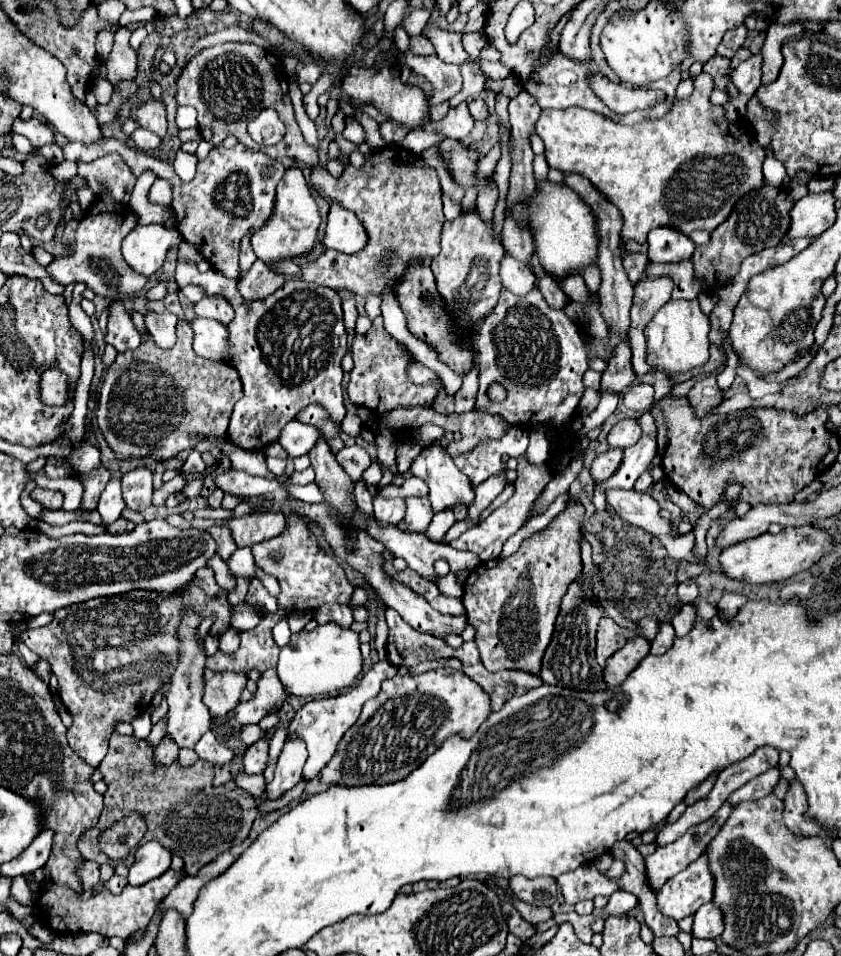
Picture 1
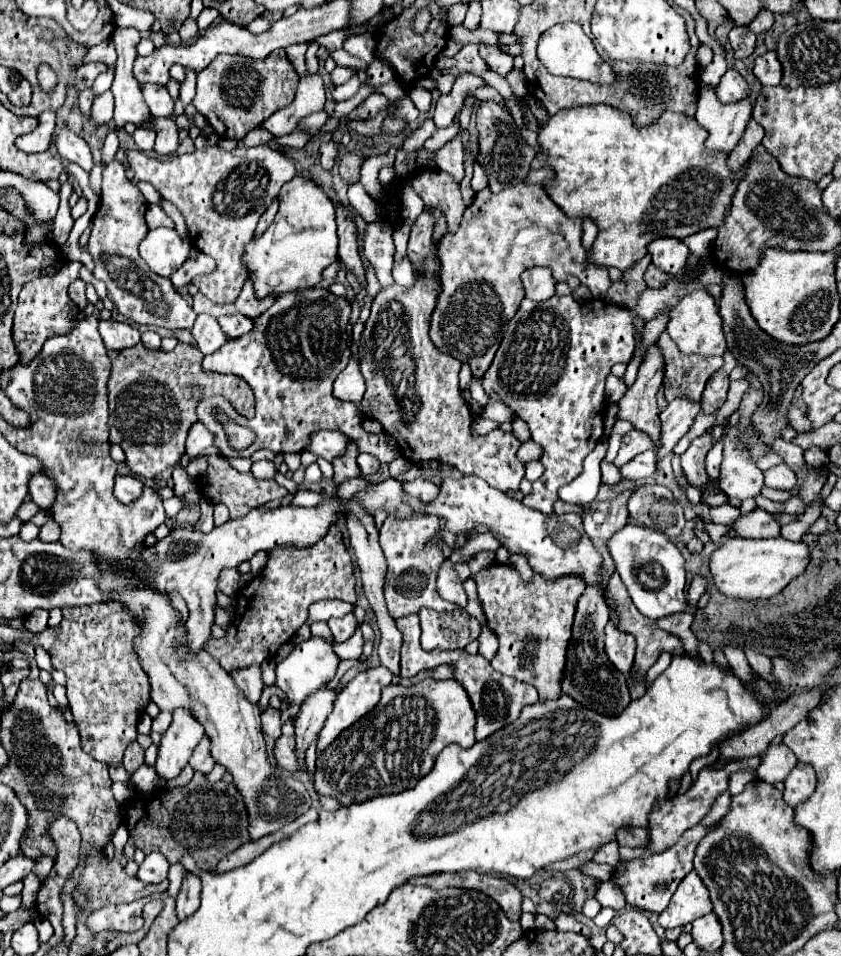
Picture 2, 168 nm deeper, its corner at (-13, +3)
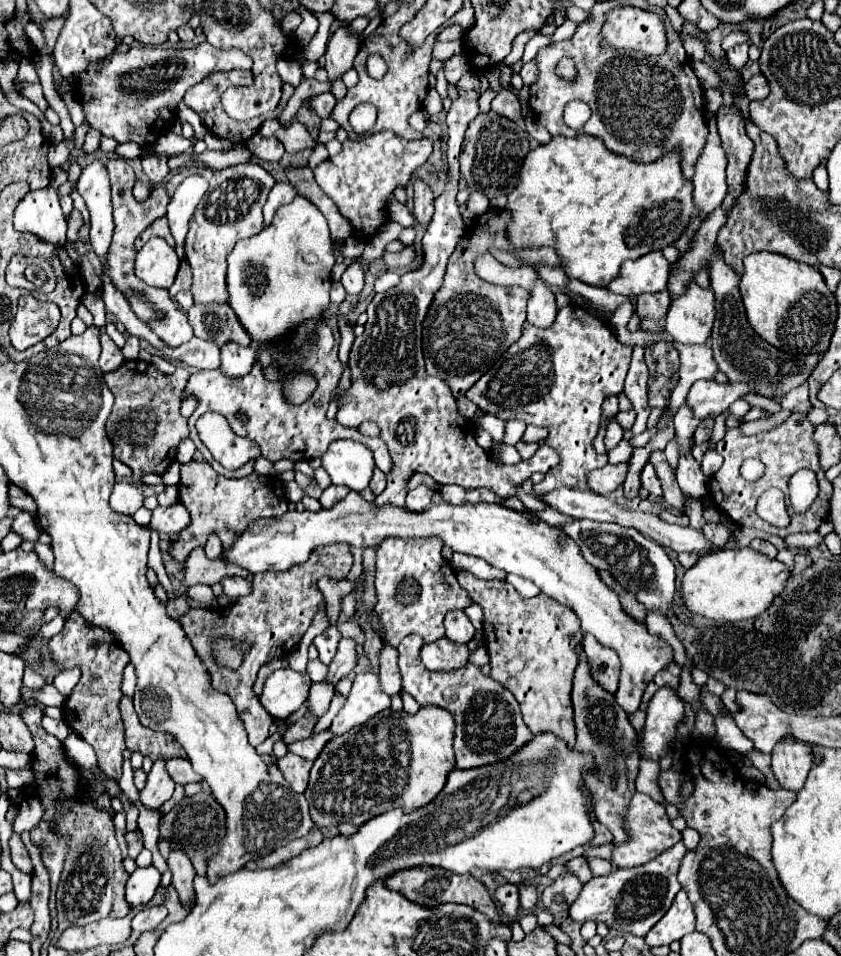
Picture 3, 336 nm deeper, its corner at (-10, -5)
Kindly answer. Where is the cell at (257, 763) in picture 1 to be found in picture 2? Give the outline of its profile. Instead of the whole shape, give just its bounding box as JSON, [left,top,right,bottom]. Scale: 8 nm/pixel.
[273,735,297,771]

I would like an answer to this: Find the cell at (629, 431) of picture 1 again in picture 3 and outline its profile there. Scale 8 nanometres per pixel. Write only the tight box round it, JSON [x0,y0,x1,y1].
[586,463,628,495]

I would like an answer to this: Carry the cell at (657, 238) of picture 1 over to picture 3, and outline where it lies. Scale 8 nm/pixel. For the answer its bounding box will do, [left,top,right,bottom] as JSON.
[608,253,670,299]

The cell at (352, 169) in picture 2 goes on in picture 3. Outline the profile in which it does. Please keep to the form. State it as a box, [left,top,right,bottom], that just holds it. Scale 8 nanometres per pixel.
[314,131,432,239]

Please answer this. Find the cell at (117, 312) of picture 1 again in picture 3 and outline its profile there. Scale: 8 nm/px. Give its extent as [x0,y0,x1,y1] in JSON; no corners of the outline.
[100,333,124,373]

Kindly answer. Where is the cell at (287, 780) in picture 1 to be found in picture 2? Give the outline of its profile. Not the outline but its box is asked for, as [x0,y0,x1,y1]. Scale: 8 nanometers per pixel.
[295,687,335,771]

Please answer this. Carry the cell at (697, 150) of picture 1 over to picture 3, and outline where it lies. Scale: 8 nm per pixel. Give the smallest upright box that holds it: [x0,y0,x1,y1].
[504,135,696,287]

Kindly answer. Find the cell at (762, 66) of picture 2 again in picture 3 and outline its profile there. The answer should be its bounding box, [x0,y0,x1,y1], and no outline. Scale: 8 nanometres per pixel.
[744,75,770,101]

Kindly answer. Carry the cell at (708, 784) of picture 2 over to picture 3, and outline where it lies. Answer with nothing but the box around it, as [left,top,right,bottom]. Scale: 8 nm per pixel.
[612,793,682,867]

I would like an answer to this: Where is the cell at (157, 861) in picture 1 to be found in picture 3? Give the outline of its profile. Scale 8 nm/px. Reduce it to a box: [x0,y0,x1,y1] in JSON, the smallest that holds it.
[124,865,160,907]

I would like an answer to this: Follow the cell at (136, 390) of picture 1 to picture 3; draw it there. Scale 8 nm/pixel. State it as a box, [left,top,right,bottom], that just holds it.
[104,359,188,481]

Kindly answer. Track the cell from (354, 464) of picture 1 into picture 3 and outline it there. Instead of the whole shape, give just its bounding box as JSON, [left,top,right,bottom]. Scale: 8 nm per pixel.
[370,469,386,495]

